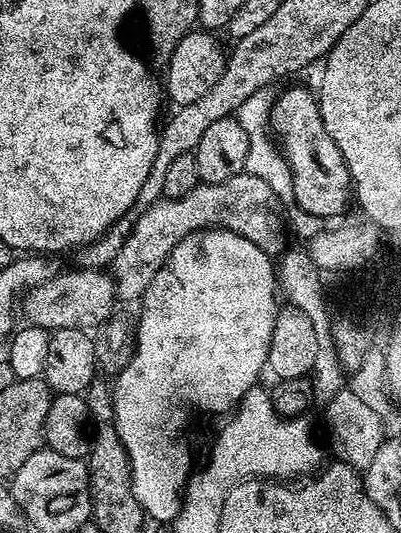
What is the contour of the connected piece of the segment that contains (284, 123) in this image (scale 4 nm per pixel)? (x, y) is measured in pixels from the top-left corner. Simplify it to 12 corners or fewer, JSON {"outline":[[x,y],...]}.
{"outline":[[289,87],[273,100],[272,134],[300,207],[317,205],[317,147],[344,164],[316,94]]}

